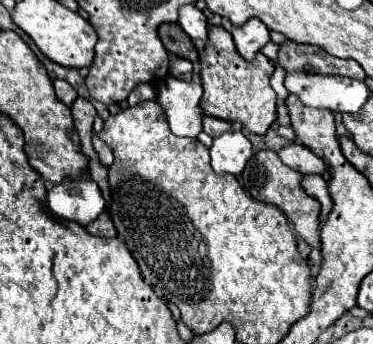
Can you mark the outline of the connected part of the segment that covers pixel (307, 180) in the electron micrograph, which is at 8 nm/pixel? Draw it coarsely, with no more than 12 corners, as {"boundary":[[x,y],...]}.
{"boundary":[[305,175],[301,187],[321,203],[319,223],[325,225],[333,201],[321,175]]}

